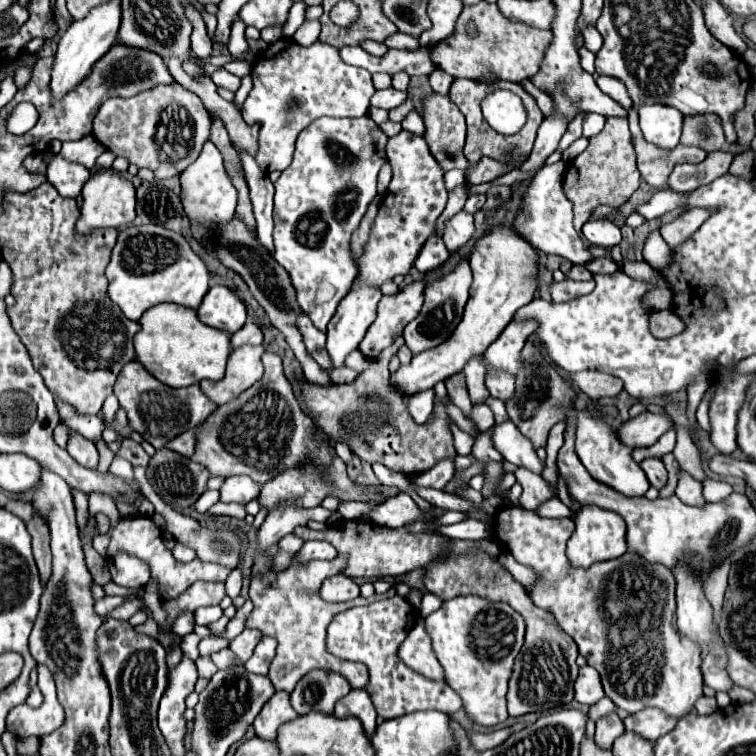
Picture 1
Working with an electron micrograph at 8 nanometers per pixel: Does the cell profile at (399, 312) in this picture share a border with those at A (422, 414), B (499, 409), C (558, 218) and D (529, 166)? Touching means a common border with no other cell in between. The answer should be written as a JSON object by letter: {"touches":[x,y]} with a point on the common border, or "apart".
{"A":"apart","B":"apart","C":"apart","D":"apart"}

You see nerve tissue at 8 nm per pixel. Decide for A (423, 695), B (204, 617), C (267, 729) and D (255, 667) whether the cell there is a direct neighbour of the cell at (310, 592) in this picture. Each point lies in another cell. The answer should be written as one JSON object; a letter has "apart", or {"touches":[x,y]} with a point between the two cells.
{"A":{"touches":[350,659]},"B":"apart","C":{"touches":[283,690]},"D":{"touches":[275,651]}}

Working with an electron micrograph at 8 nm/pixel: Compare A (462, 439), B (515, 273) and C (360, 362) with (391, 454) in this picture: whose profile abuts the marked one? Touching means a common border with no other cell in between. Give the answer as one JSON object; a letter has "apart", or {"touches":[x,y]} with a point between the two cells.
{"A":{"touches":[453,439]},"B":{"touches":[397,387]},"C":{"touches":[366,369]}}

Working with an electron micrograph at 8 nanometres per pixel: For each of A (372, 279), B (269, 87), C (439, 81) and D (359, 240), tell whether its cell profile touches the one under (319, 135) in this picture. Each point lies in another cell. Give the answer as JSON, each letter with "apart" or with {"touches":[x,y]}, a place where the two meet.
{"A":{"touches":[386,151]},"B":{"touches":[312,122]},"C":"apart","D":{"touches":[358,227]}}

